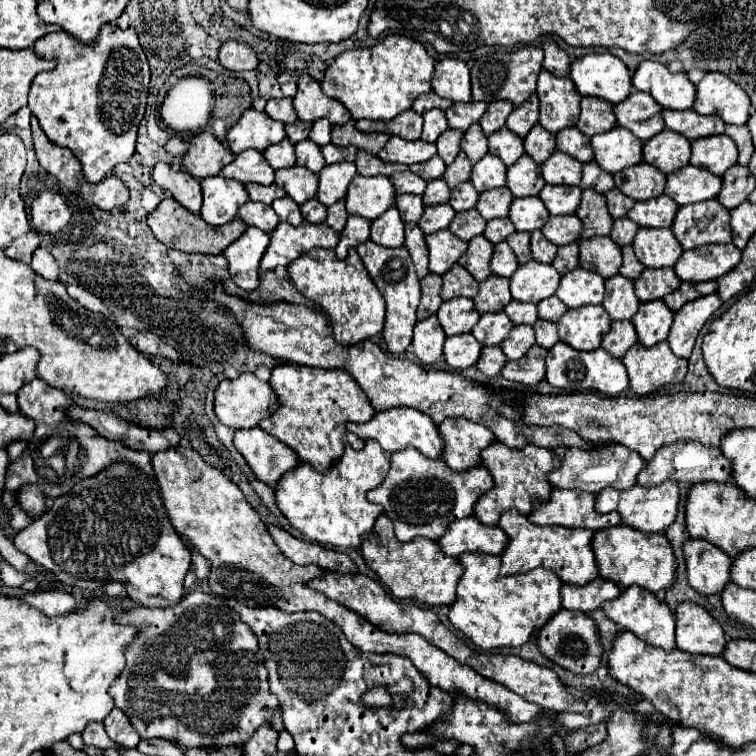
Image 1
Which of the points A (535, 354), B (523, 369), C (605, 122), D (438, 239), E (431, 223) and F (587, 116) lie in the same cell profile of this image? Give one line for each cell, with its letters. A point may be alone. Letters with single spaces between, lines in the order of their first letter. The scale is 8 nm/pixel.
A B
C F
D
E

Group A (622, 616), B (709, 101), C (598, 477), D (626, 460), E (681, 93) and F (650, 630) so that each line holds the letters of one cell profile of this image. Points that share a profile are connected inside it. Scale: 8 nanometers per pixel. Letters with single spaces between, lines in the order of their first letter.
A F
B
C D
E

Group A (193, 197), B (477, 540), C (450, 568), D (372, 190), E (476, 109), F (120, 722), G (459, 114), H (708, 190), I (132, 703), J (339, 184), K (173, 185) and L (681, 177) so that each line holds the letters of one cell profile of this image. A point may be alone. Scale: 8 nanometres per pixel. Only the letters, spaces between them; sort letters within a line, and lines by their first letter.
A K
B
C
D
E G
F
H L
I
J

